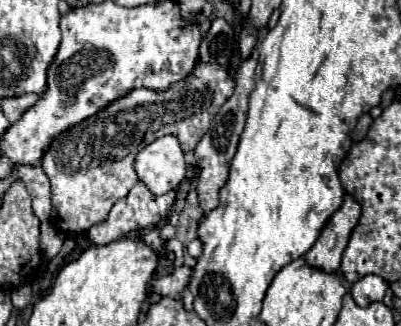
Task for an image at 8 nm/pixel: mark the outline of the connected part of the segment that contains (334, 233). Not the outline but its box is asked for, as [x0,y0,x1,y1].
[305,193,361,273]

